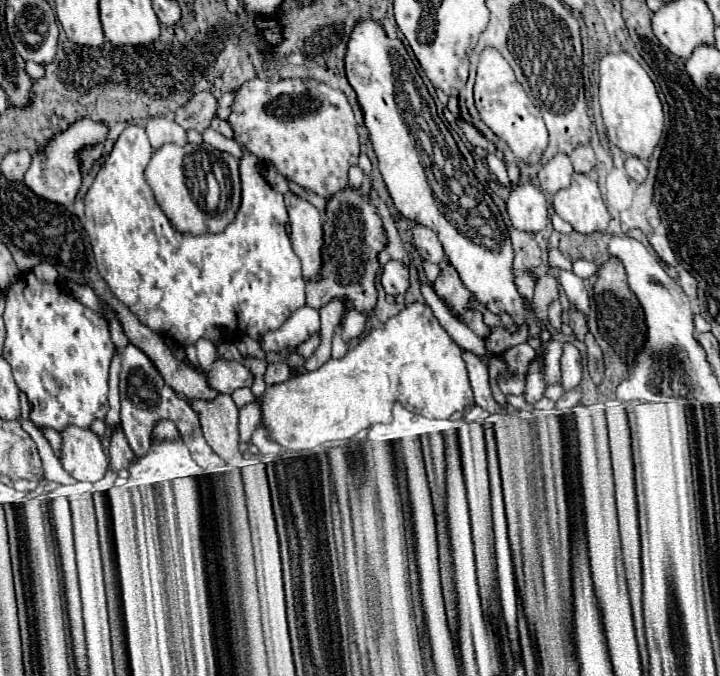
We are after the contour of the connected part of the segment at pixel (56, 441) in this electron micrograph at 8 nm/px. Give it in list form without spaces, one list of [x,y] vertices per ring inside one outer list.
[[[42,430],[42,434],[48,438],[54,454],[60,458],[60,448],[62,448],[62,434],[56,432],[56,430]]]

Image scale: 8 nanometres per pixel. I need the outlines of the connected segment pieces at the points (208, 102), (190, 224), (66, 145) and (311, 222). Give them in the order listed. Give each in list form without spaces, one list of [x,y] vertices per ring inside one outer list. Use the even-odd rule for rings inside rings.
[[[208,92],[196,94],[186,106],[176,110],[176,122],[186,130],[194,128],[198,132],[204,132],[214,116],[216,116],[216,98]]]
[[[164,144],[162,148],[158,148],[150,160],[150,164],[146,166],[146,182],[152,188],[156,202],[160,204],[160,208],[164,210],[164,214],[168,216],[170,224],[182,232],[182,234],[202,234],[208,232],[208,214],[204,210],[198,208],[196,200],[192,198],[190,190],[186,188],[186,176],[184,176],[184,156],[190,154],[194,150],[192,144],[186,146],[176,146],[176,144]]]
[[[82,118],[78,122],[74,122],[66,132],[60,132],[52,138],[52,142],[34,156],[26,176],[24,176],[24,184],[40,198],[48,200],[48,202],[56,202],[60,206],[72,206],[74,204],[74,196],[80,188],[82,182],[82,174],[80,174],[80,162],[76,152],[86,146],[86,144],[96,144],[96,142],[104,142],[108,136],[108,126],[106,124],[98,124],[92,122],[90,118]]]
[[[288,192],[286,206],[290,214],[290,240],[296,256],[302,262],[304,280],[320,280],[322,278],[322,214],[300,196]]]

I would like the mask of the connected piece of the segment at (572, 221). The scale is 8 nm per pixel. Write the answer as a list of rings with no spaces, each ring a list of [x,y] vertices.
[[[574,174],[572,184],[554,194],[554,212],[584,236],[604,232],[610,222],[600,188],[588,174]]]

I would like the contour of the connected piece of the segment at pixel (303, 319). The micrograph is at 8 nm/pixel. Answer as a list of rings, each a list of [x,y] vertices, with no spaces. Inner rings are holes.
[[[302,306],[278,330],[264,332],[258,338],[258,342],[264,352],[280,352],[284,348],[298,346],[300,342],[308,340],[318,330],[320,330],[318,310],[314,310],[310,306]]]

